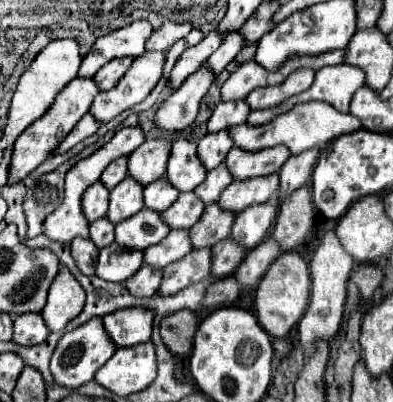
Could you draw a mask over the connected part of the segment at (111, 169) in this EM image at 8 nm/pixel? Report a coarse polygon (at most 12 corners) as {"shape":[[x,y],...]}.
{"shape":[[127,156],[113,160],[101,176],[113,190],[127,178]]}

